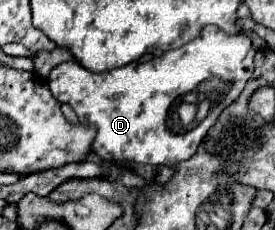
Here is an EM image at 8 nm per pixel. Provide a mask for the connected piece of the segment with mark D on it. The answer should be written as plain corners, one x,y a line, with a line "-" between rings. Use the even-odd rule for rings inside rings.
206,27
196,41
186,43
180,49
166,51
148,63
128,63
118,69
104,73
94,73
82,67
78,61
68,61
56,65
48,75
48,85
52,95
60,103
72,105
78,121
96,129
92,149
104,161
128,161
144,165
176,165
190,159
208,129
218,121
220,113
236,101
236,97
246,87
254,71
254,47
246,35
226,35
218,27

